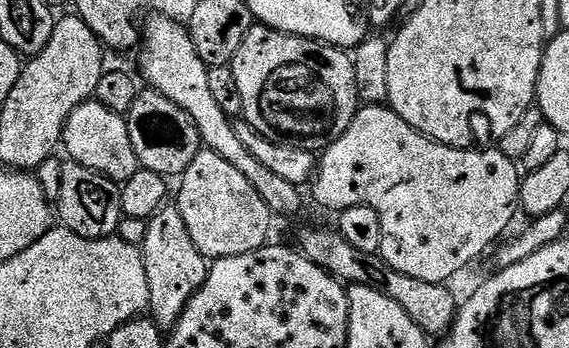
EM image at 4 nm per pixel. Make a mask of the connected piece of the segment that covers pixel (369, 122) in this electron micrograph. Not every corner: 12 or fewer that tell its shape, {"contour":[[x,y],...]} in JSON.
{"contour":[[382,104],[318,157],[315,200],[381,218],[393,270],[447,284],[514,222],[521,172]]}

